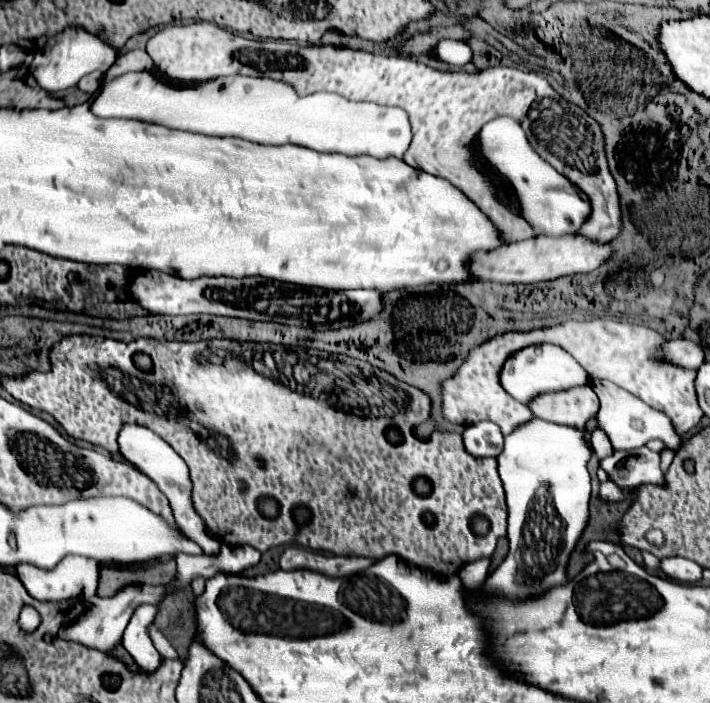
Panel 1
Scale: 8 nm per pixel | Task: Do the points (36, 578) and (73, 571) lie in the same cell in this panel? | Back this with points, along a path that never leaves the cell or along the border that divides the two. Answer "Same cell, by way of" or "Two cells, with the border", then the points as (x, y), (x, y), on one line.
Same cell, by way of (55, 579)

